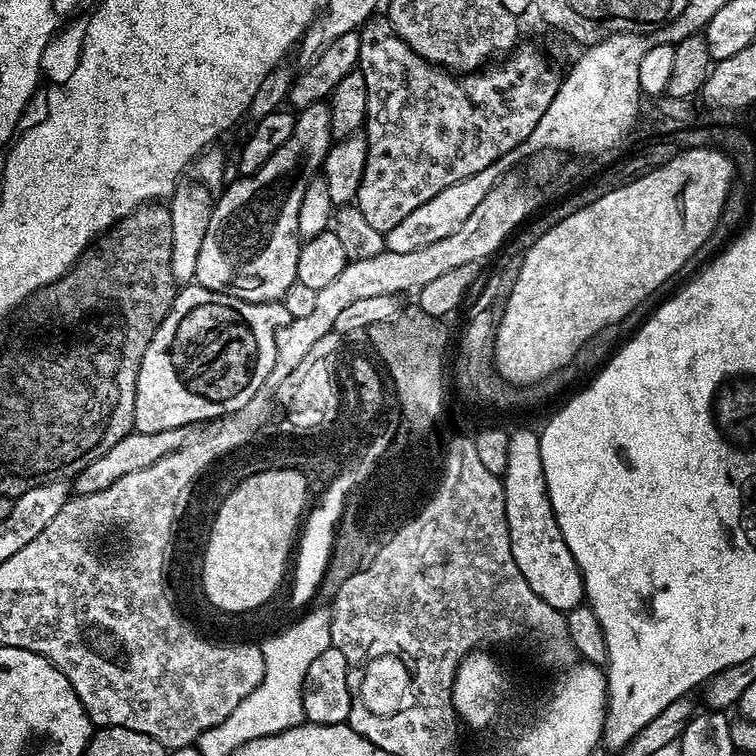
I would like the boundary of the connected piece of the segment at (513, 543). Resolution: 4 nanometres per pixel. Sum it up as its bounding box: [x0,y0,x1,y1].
[502,428,586,614]

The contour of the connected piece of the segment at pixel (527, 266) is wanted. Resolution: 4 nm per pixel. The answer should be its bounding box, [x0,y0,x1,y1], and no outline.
[494,146,736,386]

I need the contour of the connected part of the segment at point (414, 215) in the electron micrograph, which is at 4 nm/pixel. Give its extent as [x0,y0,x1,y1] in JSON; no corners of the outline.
[384,163,501,254]

